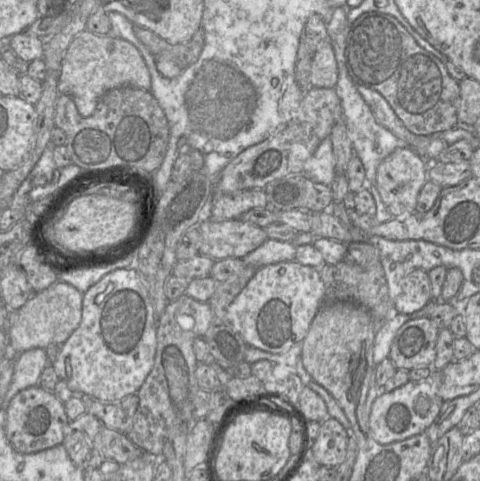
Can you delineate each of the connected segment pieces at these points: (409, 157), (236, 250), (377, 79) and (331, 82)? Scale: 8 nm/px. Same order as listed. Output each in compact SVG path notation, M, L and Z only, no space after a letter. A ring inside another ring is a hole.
M396 148L376 172L375 186L393 216L415 212L418 194L427 181L427 163L412 148Z
M202 219L198 228L202 235L199 255L208 256L215 261L242 259L268 239L263 228L240 219Z
M377 11L360 15L348 30L345 56L346 67L355 86L365 86L378 91L410 132L430 135L460 127L461 123L457 118L460 103L459 82L450 76L445 65L435 55L421 48L393 16Z
M329 39L320 44L315 51L310 73L310 86L316 88L334 88L338 81L338 66L334 48Z

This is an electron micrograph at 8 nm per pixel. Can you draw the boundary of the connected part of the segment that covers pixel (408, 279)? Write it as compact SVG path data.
M415 269L401 280L401 292L393 301L397 313L412 314L432 300L431 284L427 271Z

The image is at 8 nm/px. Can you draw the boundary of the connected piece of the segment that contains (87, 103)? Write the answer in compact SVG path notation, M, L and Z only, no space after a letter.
M84 30L70 43L61 63L58 92L70 96L82 117L93 114L99 99L108 91L131 86L151 89L151 75L139 50L127 40Z

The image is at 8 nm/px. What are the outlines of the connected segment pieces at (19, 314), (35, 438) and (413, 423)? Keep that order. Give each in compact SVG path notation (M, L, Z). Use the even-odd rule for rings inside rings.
M59 280L47 289L33 293L21 308L9 312L9 349L20 354L33 348L62 345L80 324L82 300L80 291Z
M33 386L20 391L11 399L6 414L5 432L15 451L23 454L36 453L61 444L69 422L64 403L53 391Z
M430 380L408 381L391 392L381 393L371 407L369 416L371 437L379 444L390 444L425 432L438 416L443 402L435 383Z

